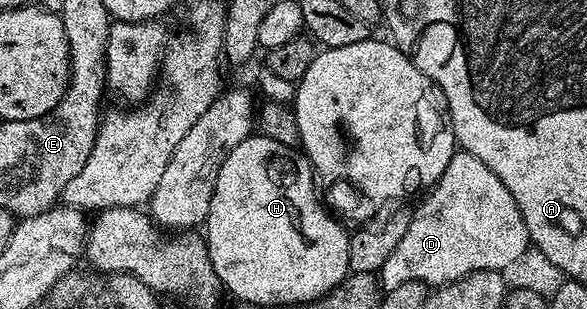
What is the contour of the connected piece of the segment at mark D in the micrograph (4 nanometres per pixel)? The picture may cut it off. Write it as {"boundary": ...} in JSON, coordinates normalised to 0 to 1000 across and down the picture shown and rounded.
{"boundary":[[[775,482],[770,518],[763,518],[763,544],[750,570],[739,602],[731,605],[726,644],[698,696],[693,748],[670,806],[668,822],[654,841],[647,877],[652,942],[675,932],[695,909],[721,913],[731,932],[761,926],[767,913],[784,906],[804,880],[819,874],[867,877],[874,848],[882,848],[905,806],[899,738],[893,725],[893,699],[886,699],[886,673],[879,647],[872,647],[872,621],[859,608],[852,570],[825,531],[825,518],[811,518],[796,485]]]}

